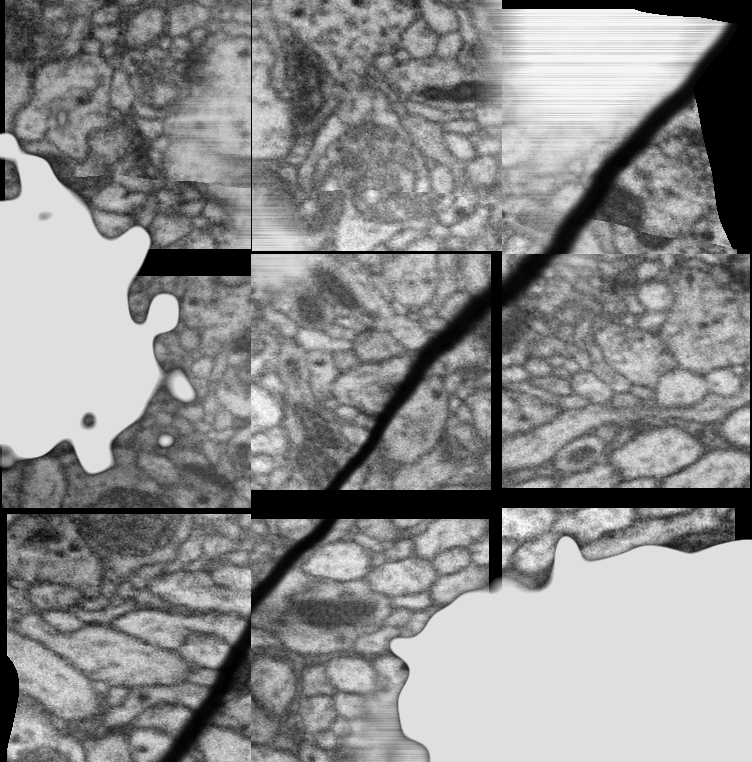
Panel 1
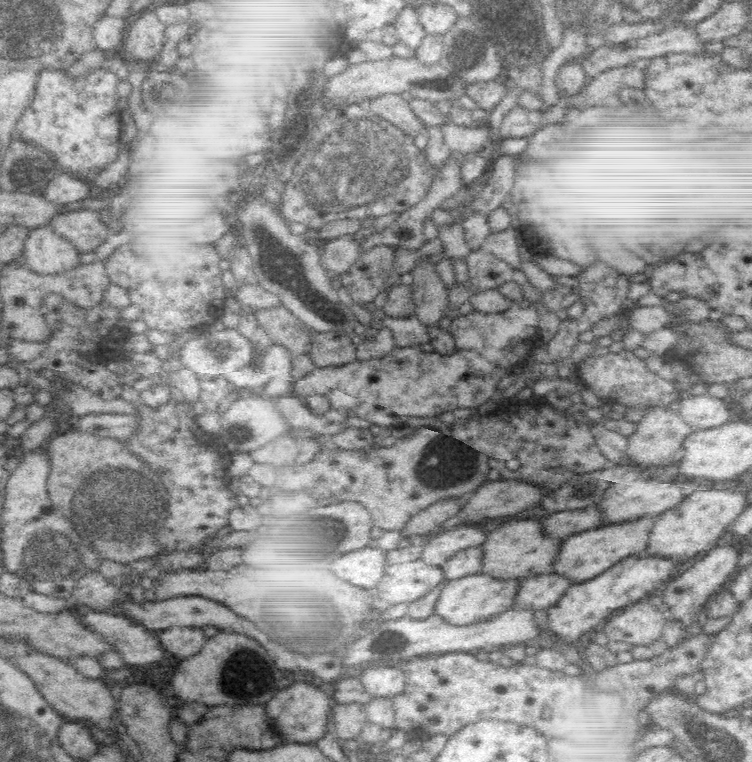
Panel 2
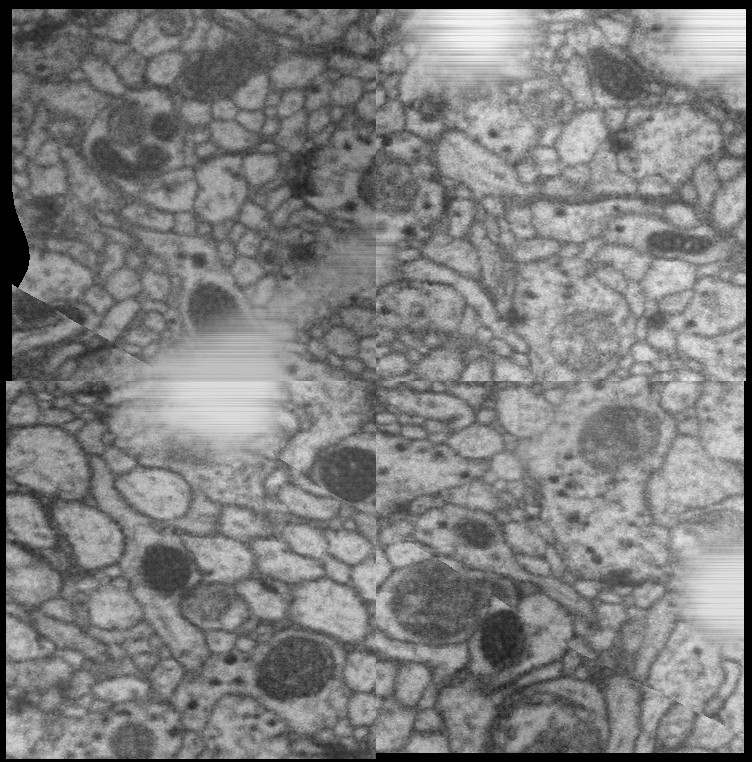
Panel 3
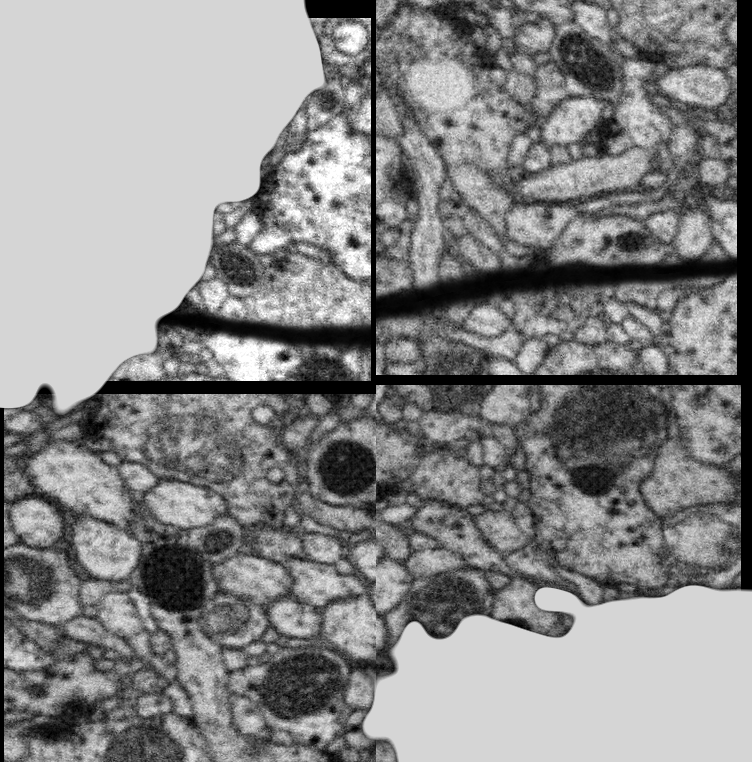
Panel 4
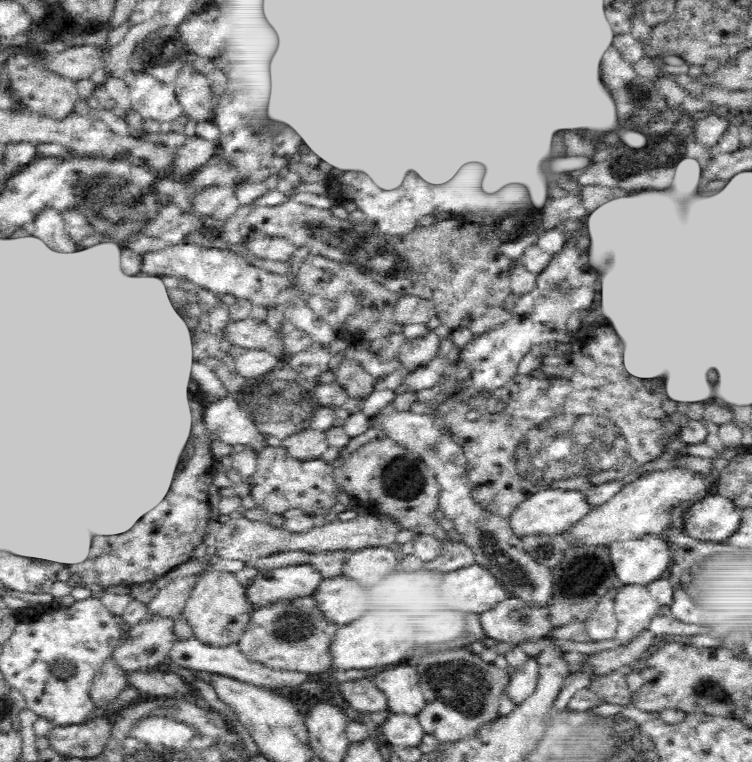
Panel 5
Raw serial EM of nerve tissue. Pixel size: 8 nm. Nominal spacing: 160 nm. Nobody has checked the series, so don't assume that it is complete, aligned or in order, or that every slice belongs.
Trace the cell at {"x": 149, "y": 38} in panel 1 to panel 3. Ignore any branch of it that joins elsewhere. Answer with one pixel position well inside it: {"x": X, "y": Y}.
{"x": 575, "y": 80}

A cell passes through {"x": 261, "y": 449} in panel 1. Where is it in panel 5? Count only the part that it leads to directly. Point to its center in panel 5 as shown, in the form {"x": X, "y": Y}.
{"x": 309, "y": 444}

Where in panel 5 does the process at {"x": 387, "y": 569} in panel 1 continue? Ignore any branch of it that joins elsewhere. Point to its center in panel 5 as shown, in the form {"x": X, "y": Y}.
{"x": 341, "y": 601}

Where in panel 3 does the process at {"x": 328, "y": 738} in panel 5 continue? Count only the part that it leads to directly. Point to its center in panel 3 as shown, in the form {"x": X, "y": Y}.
{"x": 413, "y": 679}

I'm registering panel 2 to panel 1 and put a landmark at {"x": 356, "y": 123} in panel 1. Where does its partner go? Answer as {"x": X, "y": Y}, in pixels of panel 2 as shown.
{"x": 348, "y": 119}

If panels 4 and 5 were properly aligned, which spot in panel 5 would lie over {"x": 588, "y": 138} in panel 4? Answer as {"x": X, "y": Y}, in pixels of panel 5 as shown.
{"x": 148, "y": 125}

